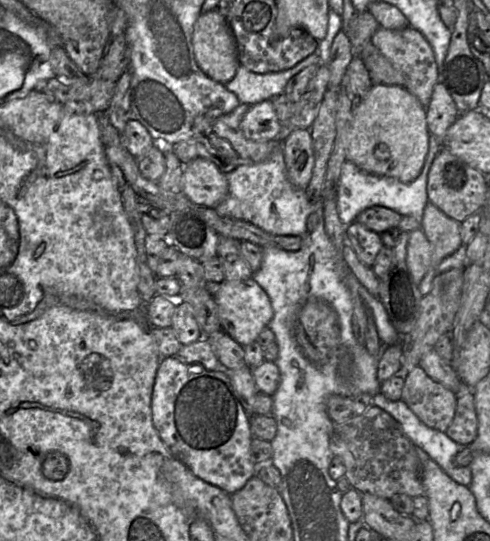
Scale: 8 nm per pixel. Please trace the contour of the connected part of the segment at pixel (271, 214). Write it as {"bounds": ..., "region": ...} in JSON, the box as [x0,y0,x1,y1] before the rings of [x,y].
{"bounds":[214,142,323,236],"region":[[[282,142],[278,143],[277,148],[267,160],[259,163],[251,160],[242,160],[238,167],[226,174],[226,177],[229,184],[228,195],[214,208],[220,217],[243,220],[255,226],[260,225],[265,227],[266,230],[273,231],[273,234],[278,236],[299,236],[309,232],[306,225],[307,219],[311,213],[316,213],[317,226],[315,228],[318,228],[318,208],[323,207],[323,200],[310,201],[305,189],[298,189],[290,183],[287,178]]]}

